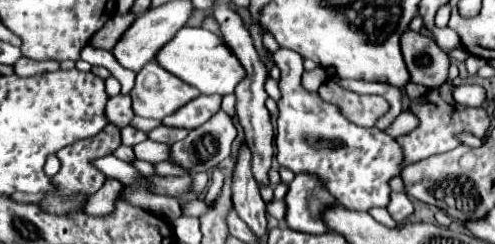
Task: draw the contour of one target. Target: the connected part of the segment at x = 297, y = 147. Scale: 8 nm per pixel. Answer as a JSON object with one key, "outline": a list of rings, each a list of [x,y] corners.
{"outline":[[[280,47],[274,53],[274,61],[282,73],[282,81],[280,81],[282,99],[278,103],[280,117],[276,121],[276,161],[282,167],[292,169],[294,173],[306,171],[320,175],[320,179],[324,179],[326,189],[350,211],[368,211],[372,207],[386,207],[386,203],[390,201],[388,181],[400,173],[400,163],[402,163],[402,151],[398,143],[376,127],[366,129],[350,123],[346,117],[342,117],[336,105],[322,103],[322,99],[316,93],[306,91],[300,85],[304,67],[302,67],[302,57],[296,51]]]}

